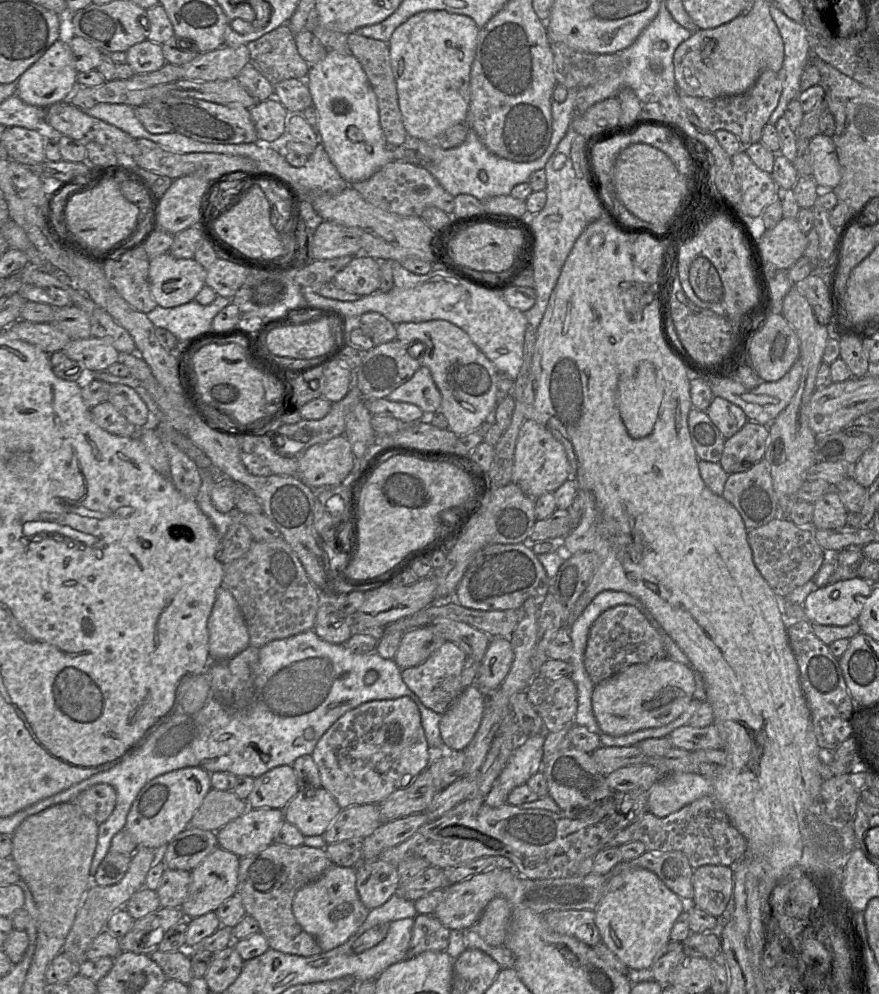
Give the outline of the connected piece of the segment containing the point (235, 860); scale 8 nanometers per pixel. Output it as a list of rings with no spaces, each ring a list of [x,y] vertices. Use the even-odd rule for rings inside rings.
[[[217,847],[191,871],[188,896],[181,906],[186,919],[200,917],[214,912],[228,898],[237,893],[240,858],[230,851]]]

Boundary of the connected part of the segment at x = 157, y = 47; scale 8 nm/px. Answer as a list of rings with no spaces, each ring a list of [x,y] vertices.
[[[148,39],[134,44],[125,53],[126,63],[135,74],[157,71],[166,63],[161,45]]]

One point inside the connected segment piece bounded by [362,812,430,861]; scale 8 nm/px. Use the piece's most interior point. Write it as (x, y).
(388, 834)

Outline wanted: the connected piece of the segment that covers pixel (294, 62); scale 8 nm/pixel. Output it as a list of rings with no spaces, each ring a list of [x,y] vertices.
[[[284,24],[247,44],[250,61],[273,86],[286,79],[304,80],[310,65],[301,57],[295,35]]]

